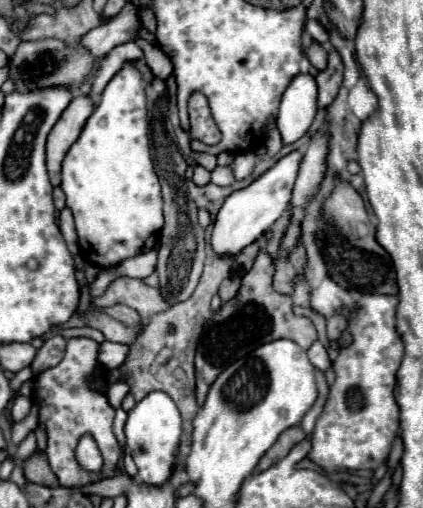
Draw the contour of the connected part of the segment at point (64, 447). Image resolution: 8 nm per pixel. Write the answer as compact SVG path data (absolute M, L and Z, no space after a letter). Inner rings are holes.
M72 337L66 341L64 359L58 365L34 377L32 401L38 405L38 421L46 427L46 435L48 435L46 455L48 455L50 467L58 475L58 481L62 487L82 487L106 477L114 477L116 467L120 463L120 445L112 429L114 409L102 391L88 387L88 379L100 377L100 375L104 375L104 367L98 361L98 343L88 337ZM82 435L94 437L104 457L102 471L98 473L86 471L76 461L74 449Z

